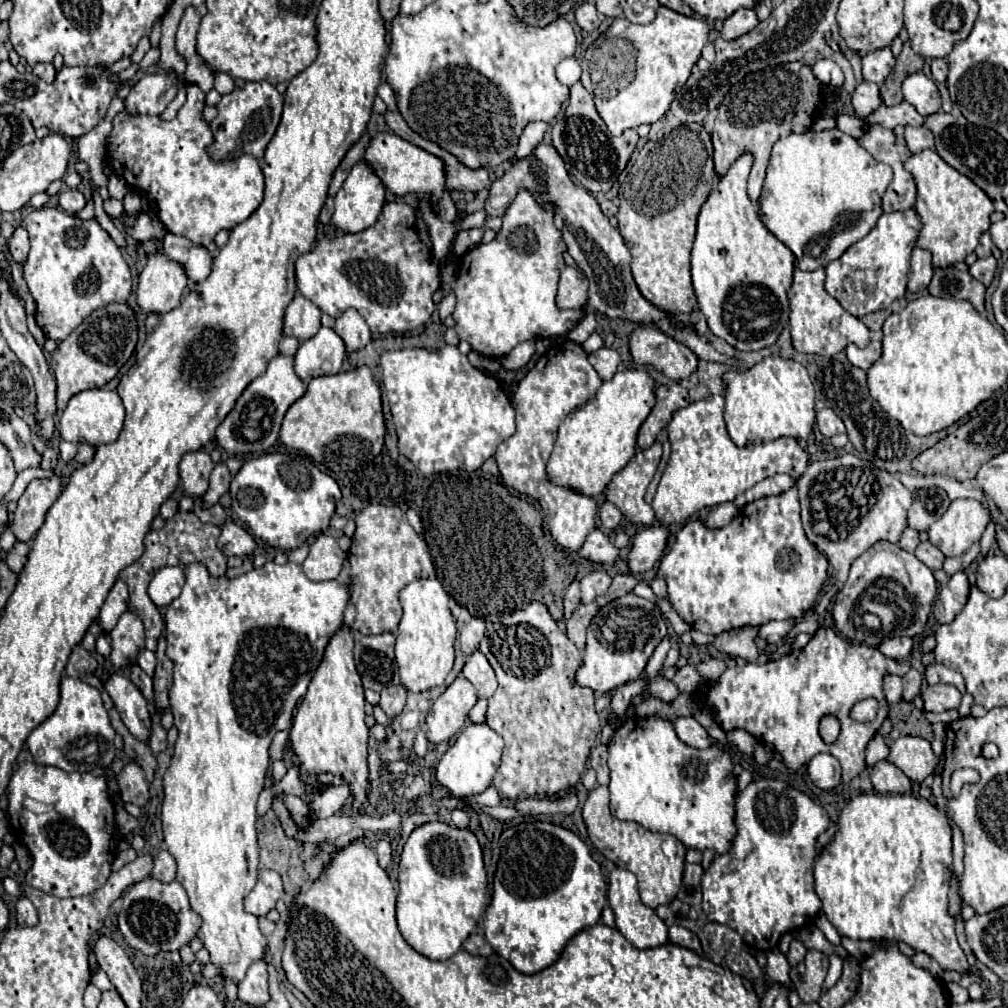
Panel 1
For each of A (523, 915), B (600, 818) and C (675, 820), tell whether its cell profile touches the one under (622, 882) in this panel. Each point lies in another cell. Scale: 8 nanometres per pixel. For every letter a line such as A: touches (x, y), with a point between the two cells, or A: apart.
A: touches (607, 891)
B: touches (637, 886)
C: apart

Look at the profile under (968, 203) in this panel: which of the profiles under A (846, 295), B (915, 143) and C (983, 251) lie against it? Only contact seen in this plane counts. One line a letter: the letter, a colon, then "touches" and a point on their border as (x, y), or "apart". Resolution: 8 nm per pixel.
A: touches (920, 223)
B: touches (922, 150)
C: touches (978, 239)

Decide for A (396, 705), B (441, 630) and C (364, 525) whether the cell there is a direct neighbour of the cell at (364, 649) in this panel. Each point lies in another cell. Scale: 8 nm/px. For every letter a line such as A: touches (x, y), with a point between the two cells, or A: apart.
A: touches (385, 687)
B: touches (394, 654)
C: touches (360, 631)

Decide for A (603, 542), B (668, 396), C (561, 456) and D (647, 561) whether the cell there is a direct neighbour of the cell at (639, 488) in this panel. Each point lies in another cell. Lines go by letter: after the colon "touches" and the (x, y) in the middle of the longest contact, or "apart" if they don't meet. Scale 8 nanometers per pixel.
A: apart
B: touches (647, 447)
C: touches (619, 471)
D: touches (648, 525)

